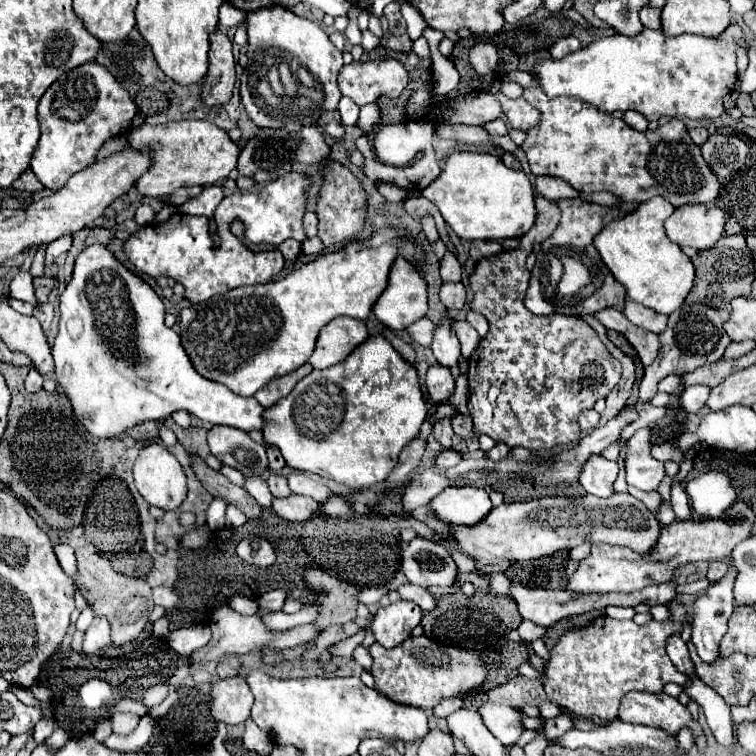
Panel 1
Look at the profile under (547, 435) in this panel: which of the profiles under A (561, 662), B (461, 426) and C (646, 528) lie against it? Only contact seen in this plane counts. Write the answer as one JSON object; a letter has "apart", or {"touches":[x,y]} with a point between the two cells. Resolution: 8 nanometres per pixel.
{"A":"apart","B":{"touches":[472,424]},"C":"apart"}

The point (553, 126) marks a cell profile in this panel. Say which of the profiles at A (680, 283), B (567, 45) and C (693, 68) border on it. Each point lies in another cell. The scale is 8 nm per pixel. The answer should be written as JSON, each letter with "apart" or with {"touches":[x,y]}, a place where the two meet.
{"A":{"touches":[660,196]},"B":"apart","C":{"touches":[577,99]}}

